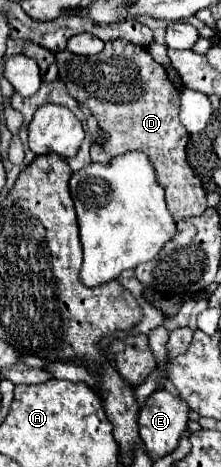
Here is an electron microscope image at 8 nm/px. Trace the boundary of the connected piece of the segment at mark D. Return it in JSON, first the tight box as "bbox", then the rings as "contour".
{"bbox":[57,39,205,221],"contour":[[[117,39],[105,43],[105,49],[93,57],[81,57],[73,55],[71,51],[59,51],[57,55],[59,63],[59,77],[67,85],[67,91],[71,97],[75,97],[81,105],[85,105],[99,121],[99,129],[109,135],[109,141],[103,145],[91,147],[91,159],[95,163],[111,163],[111,159],[127,153],[127,151],[143,151],[149,161],[153,163],[157,171],[157,181],[165,189],[165,203],[169,213],[175,221],[197,217],[205,211],[205,191],[201,187],[199,177],[187,163],[187,141],[189,133],[179,121],[179,89],[169,81],[167,71],[149,55],[145,47],[133,45],[129,41]]]}

